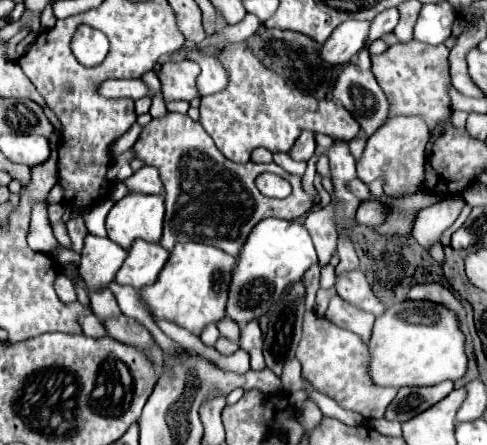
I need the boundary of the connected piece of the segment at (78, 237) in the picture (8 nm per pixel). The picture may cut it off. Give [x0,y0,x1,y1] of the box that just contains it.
[67,218,87,252]

